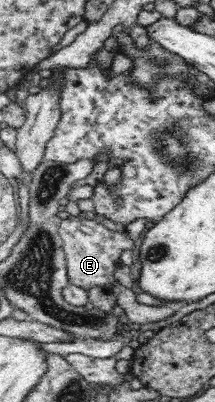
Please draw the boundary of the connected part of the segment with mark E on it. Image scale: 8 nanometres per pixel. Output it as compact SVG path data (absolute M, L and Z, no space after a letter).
M70 215L61 219L59 234L62 238L62 247L66 258L67 276L69 284L85 289L89 292L92 286L114 290L120 288L113 276L117 265L121 264L121 253L131 251L134 241L125 235L125 231L111 231L99 221L85 220L79 216Z

